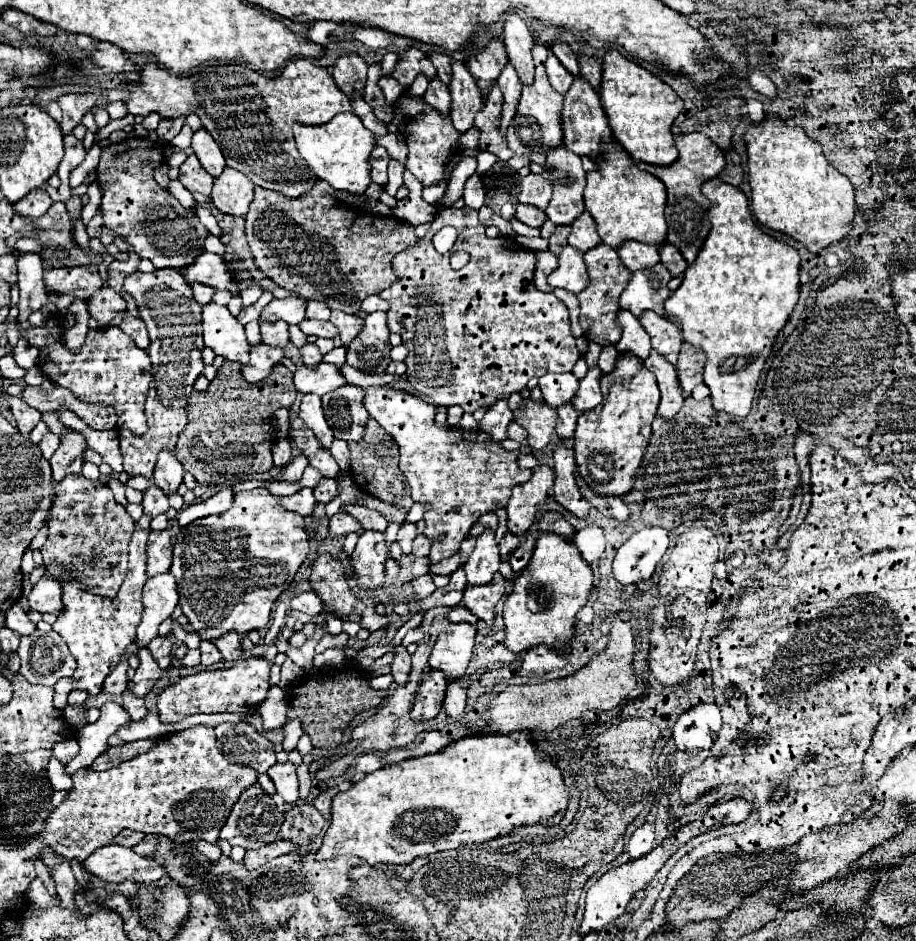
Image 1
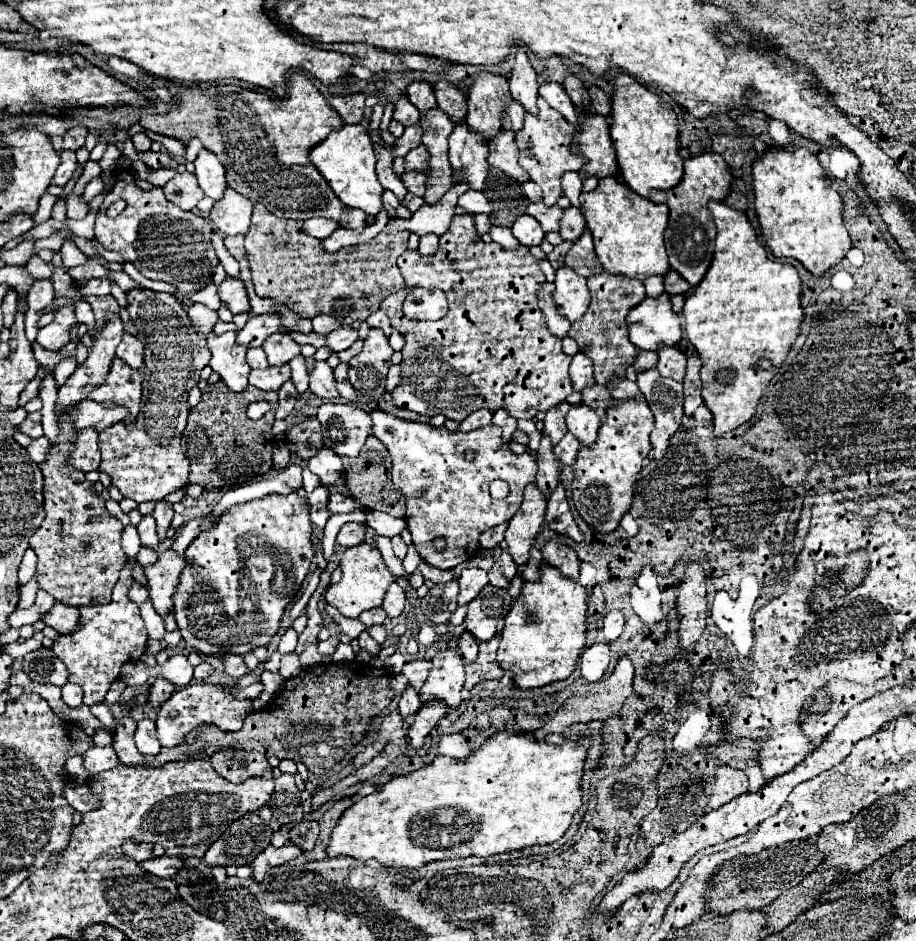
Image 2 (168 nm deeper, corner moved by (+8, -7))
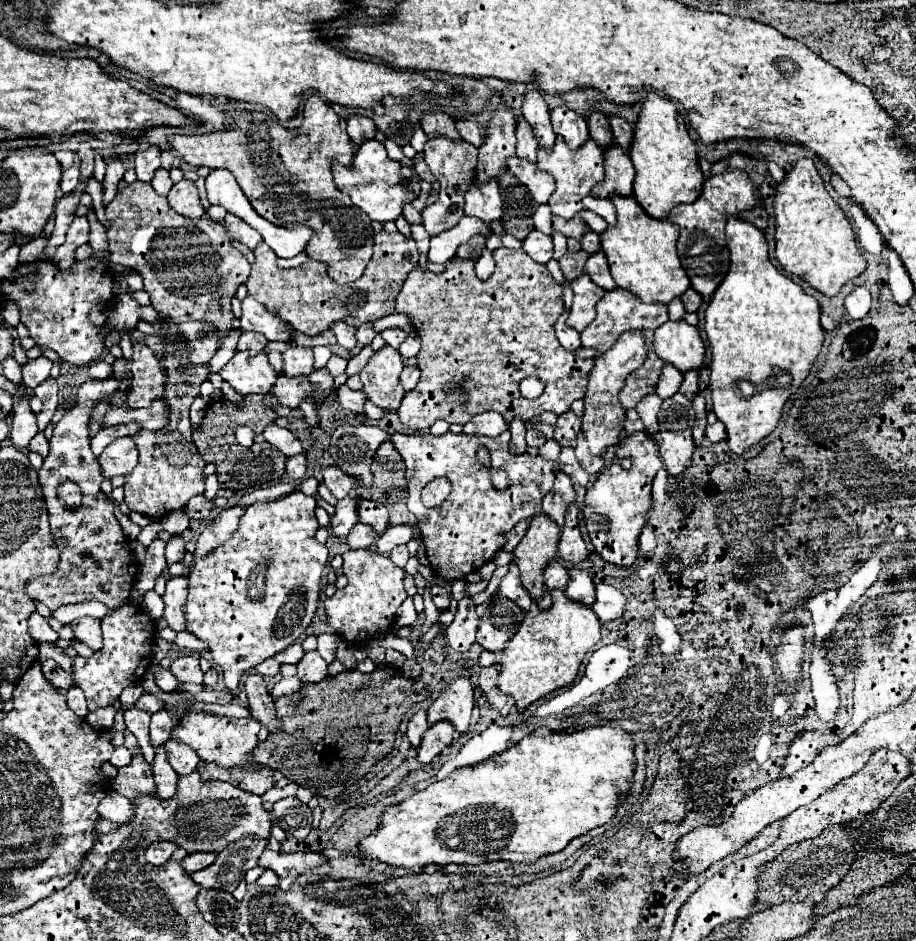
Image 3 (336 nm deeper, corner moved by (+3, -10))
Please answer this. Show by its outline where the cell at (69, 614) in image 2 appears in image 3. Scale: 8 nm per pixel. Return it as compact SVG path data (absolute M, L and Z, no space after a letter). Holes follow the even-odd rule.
M83 617L81 621L75 621L69 627L71 627L73 637L77 641L83 641L93 651L97 651L97 647L101 649L101 627L99 627L99 619L95 619L95 617Z

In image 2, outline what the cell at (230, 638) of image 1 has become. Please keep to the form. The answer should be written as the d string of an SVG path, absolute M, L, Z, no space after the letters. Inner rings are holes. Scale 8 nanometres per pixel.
M228 654L224 656L224 666L226 666L226 672L234 678L242 678L248 674L248 668L244 664L244 658L238 656L238 654Z

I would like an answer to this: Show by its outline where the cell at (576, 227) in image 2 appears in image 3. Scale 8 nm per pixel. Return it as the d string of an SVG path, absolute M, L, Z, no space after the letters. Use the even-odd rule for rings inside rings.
M585 225L585 235L581 237L581 247L583 247L583 251L587 251L587 253L599 251L599 235L593 233L593 231L589 229L589 225Z

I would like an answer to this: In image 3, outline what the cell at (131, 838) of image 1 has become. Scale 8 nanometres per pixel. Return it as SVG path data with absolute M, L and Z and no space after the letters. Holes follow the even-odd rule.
M157 841L157 843L151 843L147 849L145 849L145 859L151 863L151 865L163 865L171 853L177 849L175 843L169 843L169 841Z

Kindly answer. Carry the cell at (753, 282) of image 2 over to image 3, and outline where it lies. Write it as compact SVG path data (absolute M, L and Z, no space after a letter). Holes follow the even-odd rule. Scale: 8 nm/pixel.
M729 215L727 249L731 253L729 273L711 295L711 301L705 309L705 333L711 349L709 389L713 397L713 411L727 429L729 449L739 455L777 427L783 403L803 383L821 351L823 329L819 323L819 303L809 297L793 279L785 277L777 267L773 267L767 255L767 241L755 225Z

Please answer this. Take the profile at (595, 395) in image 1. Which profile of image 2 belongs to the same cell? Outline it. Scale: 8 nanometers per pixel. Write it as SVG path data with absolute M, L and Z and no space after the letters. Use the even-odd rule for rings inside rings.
M580 404L570 408L566 416L566 426L568 426L568 432L572 432L580 440L580 444L590 448L596 442L600 420L592 408L588 408L586 404Z

